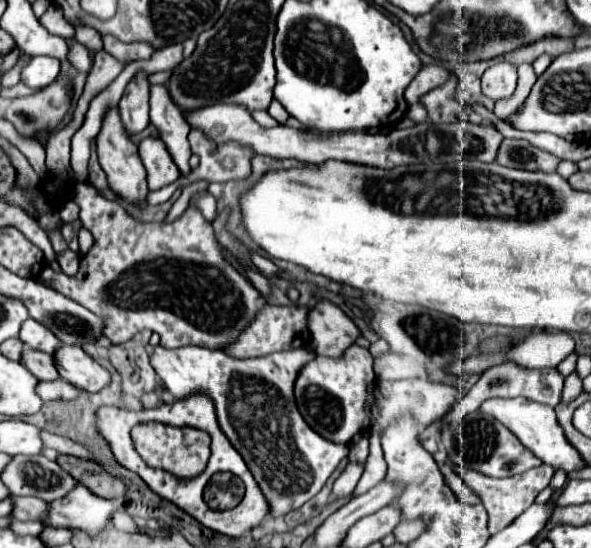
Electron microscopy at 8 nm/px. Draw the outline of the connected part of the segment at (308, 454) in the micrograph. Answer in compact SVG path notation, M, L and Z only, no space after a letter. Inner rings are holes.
M155 347L151 365L175 399L207 395L217 413L217 421L231 445L241 453L263 495L271 501L271 517L299 509L319 493L341 459L349 455L347 445L323 439L301 417L293 397L293 383L299 369L315 353L309 347L277 351L257 359L237 359L223 351L199 349L161 349ZM227 399L227 407L225 407Z

